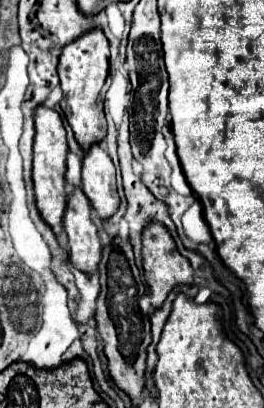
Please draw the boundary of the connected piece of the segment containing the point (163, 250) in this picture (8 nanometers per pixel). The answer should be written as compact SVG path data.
M148 223L142 231L142 265L144 265L144 275L146 283L152 293L152 305L160 307L166 295L176 287L176 285L192 285L194 283L194 269L190 261L178 253L176 243L170 235L170 231L162 223Z

